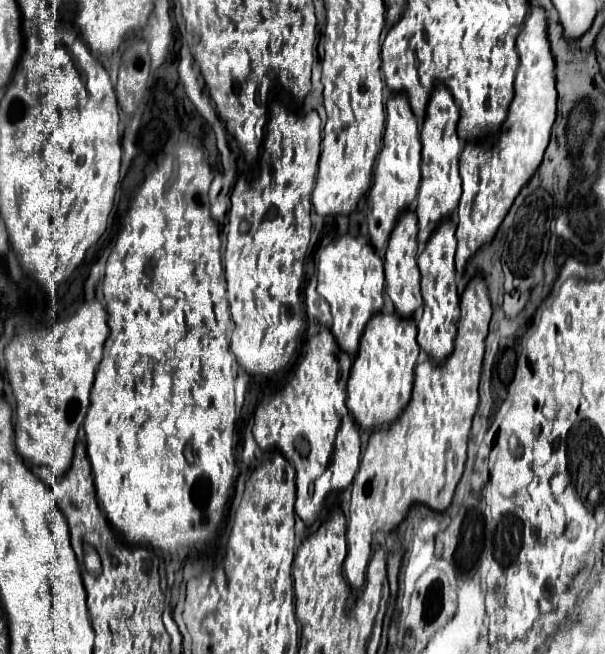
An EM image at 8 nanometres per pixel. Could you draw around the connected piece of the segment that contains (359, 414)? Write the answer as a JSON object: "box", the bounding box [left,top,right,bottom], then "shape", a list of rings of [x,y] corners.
{"box":[348,312,420,432],"shape":[[[396,312],[374,314],[360,338],[360,348],[354,358],[348,378],[348,408],[360,428],[372,432],[378,426],[386,426],[396,420],[406,408],[414,382],[414,368],[420,346],[416,342],[414,318],[402,318]]]}

